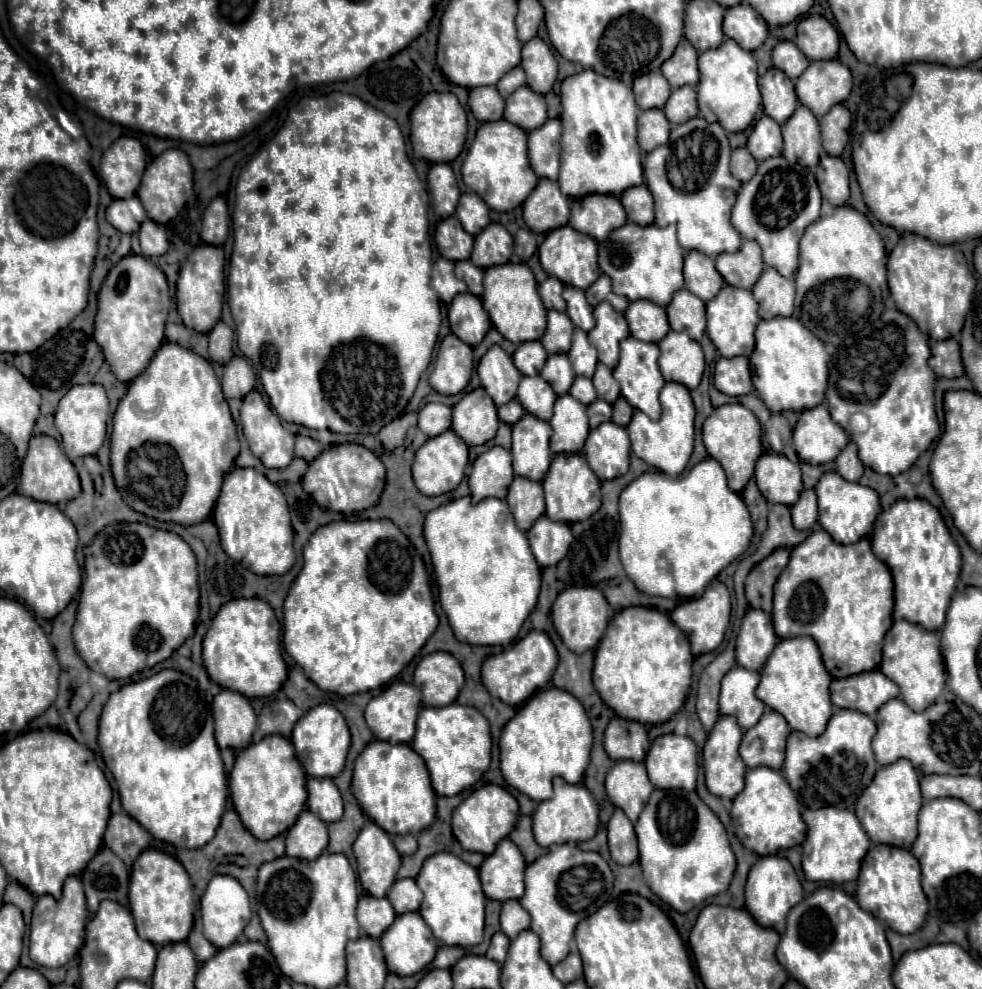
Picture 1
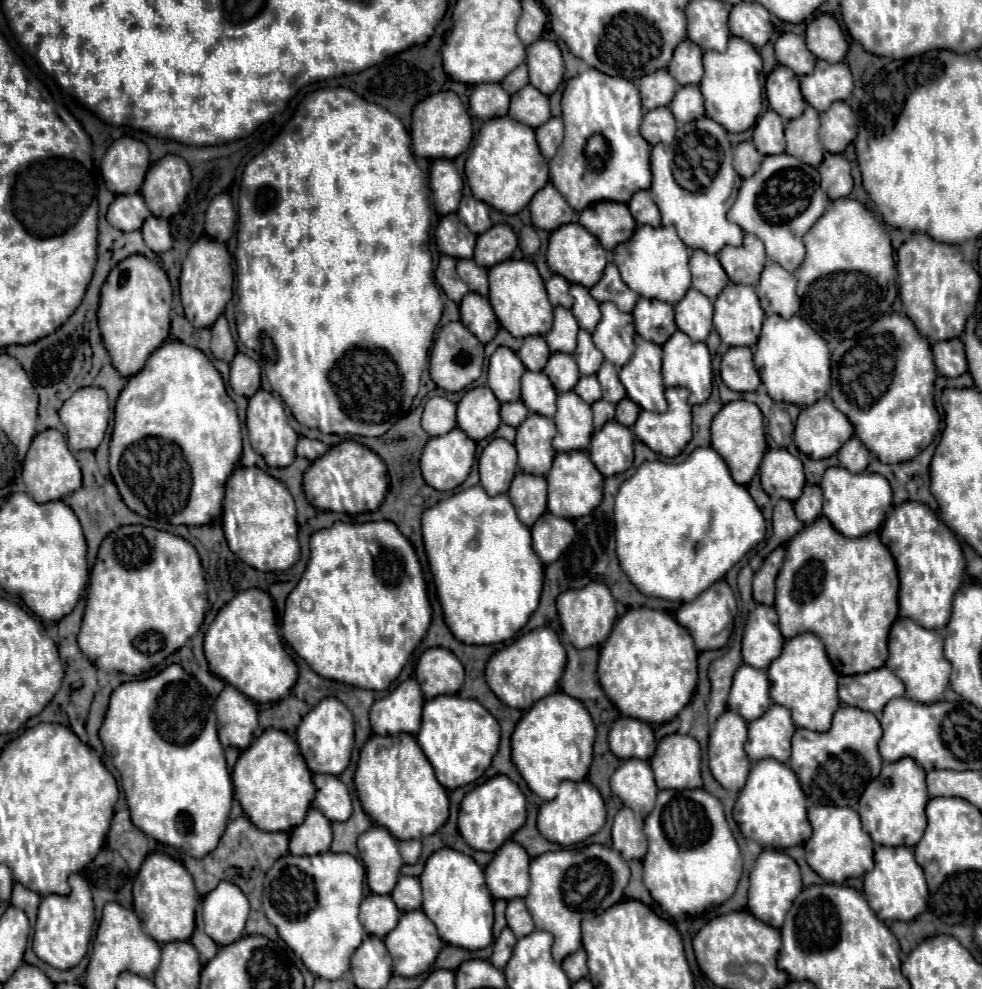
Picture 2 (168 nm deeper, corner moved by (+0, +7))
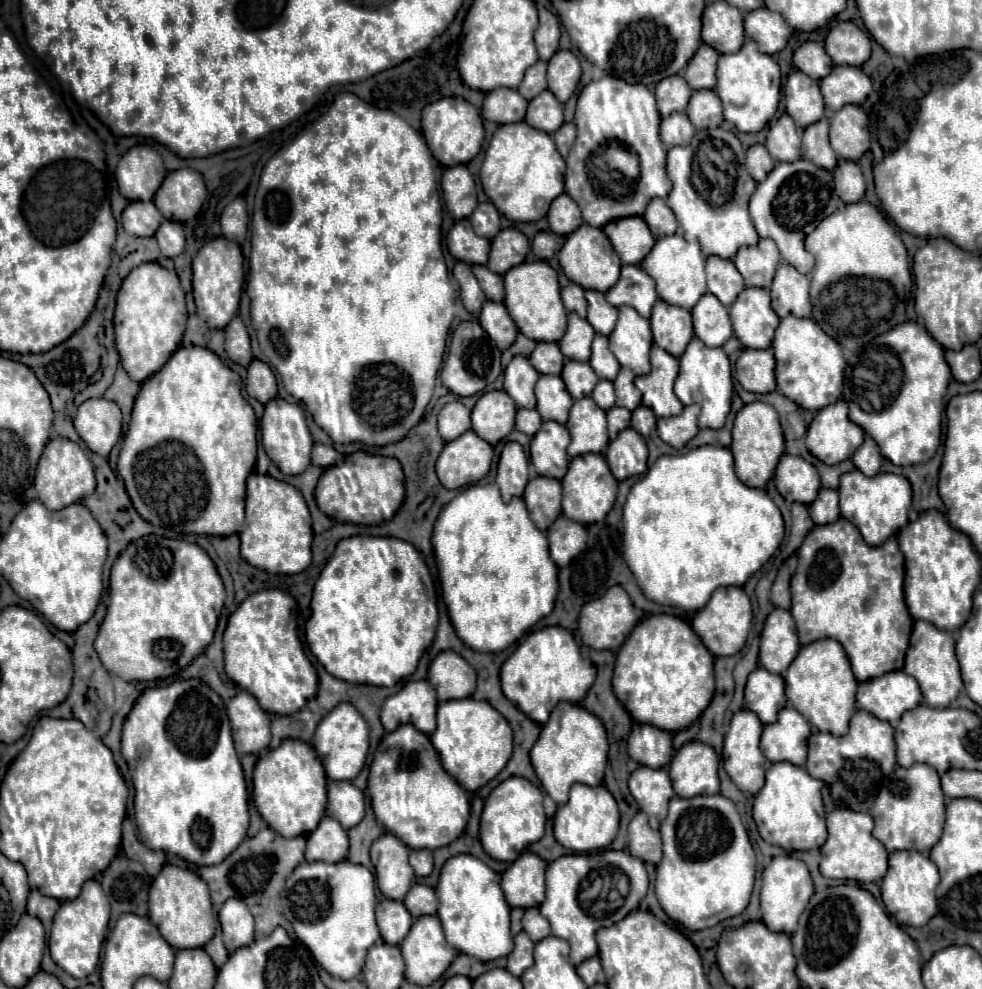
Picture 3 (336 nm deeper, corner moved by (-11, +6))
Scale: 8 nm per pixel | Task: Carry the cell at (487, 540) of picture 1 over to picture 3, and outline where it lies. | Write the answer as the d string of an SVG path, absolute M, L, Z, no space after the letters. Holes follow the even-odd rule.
M473 484L459 492L439 514L433 530L433 550L441 578L443 600L457 636L477 652L499 652L519 640L533 624L549 616L557 596L557 566L549 556L547 538L531 522L523 498L503 502L495 484Z

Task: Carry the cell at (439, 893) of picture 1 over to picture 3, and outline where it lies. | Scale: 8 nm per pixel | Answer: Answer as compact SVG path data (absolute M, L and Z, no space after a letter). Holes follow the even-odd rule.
M471 854L449 858L441 868L435 892L439 898L437 916L443 924L445 938L453 948L483 962L507 956L509 950L513 950L513 938L509 932L511 908L505 902L497 872L493 872L485 862Z

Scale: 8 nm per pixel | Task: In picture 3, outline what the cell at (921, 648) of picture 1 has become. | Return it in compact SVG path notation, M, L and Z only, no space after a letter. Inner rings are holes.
M915 620L913 632L911 632L911 638L909 638L909 650L905 654L903 672L917 680L917 684L923 692L923 702L927 706L933 706L933 708L951 706L955 702L955 698L959 696L961 688L963 688L961 670L959 670L959 662L957 662L957 656L955 656L953 636L945 630L937 630L929 622Z

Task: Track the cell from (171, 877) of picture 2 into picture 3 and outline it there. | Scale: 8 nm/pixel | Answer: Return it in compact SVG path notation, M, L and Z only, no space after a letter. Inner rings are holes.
M171 864L163 866L163 870L149 888L149 920L157 926L161 936L177 950L205 946L215 934L209 886L191 870Z

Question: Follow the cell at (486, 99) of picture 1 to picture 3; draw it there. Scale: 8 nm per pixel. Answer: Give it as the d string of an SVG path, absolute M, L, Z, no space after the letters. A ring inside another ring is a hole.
M497 88L487 92L481 116L489 122L505 124L505 122L521 122L525 118L527 102L513 88Z

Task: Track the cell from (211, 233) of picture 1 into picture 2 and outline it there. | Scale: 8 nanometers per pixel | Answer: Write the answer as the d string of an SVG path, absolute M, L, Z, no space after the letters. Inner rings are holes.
M220 193L212 199L212 203L206 209L206 233L216 241L228 241L234 233L234 221L236 211L232 205L232 199L228 193Z

